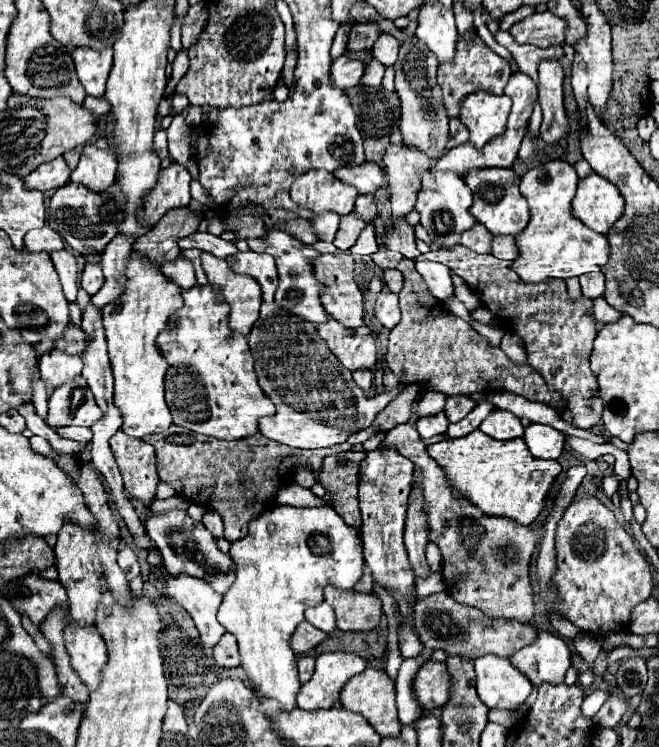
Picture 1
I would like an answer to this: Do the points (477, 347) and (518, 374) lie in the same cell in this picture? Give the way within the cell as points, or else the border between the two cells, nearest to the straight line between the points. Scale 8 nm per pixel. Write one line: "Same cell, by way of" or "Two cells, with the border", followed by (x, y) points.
Same cell, by way of (496, 359)

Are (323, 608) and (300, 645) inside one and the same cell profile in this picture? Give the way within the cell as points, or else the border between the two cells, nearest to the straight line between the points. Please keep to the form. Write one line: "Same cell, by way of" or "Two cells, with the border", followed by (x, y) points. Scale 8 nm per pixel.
Two cells, with the border (305, 620), (308, 620), (312, 625), (314, 625), (314, 627), (317, 627), (318, 629), (321, 629), (322, 631), (325, 631), (328, 634)

